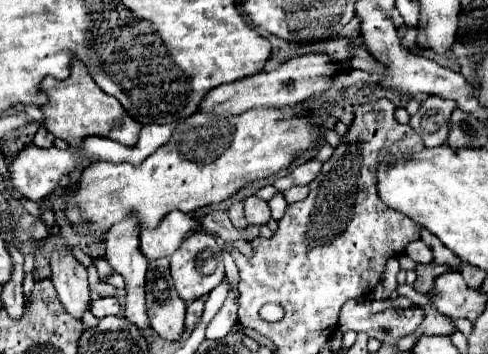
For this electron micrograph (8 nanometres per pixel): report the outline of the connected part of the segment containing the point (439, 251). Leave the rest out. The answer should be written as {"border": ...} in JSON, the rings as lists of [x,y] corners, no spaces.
{"border":[[[422,229],[422,241],[426,243],[426,245],[430,245],[430,249],[432,249],[432,253],[434,253],[434,263],[438,263],[438,265],[448,265],[448,267],[452,267],[452,269],[460,269],[460,259],[458,257],[454,257],[454,253],[450,251],[450,249],[446,249],[434,235],[430,235],[426,229]]]}

